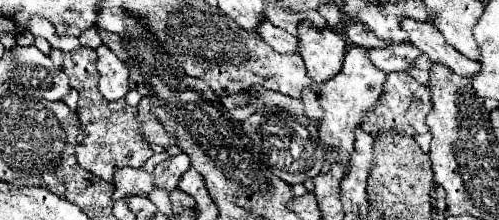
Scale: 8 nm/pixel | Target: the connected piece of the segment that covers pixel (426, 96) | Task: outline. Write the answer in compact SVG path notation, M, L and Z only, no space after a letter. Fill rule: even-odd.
M391 72L387 74L387 82L375 110L367 116L367 122L363 122L361 128L371 136L377 136L381 132L395 132L395 134L409 134L409 136L425 134L429 131L426 117L431 112L431 106L433 102L431 102L429 86L417 82L407 72Z

